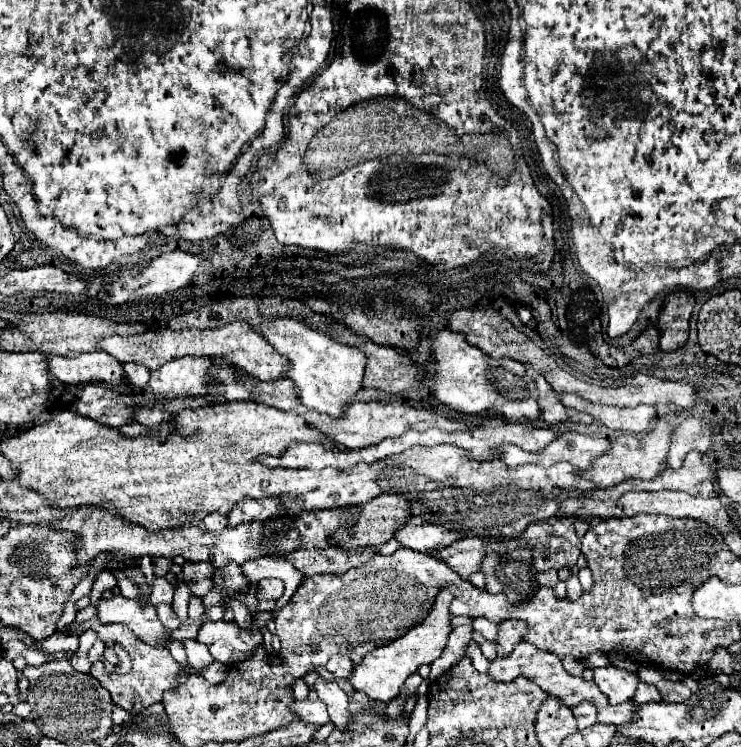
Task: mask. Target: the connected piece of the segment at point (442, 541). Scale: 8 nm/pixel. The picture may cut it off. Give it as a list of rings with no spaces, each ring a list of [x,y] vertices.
[[[414,524],[412,526],[404,526],[404,530],[400,530],[400,534],[396,534],[396,540],[412,550],[424,552],[424,554],[432,554],[432,552],[440,552],[444,546],[448,546],[454,540],[464,538],[460,532],[454,530],[446,530],[446,528],[436,528],[436,524]]]

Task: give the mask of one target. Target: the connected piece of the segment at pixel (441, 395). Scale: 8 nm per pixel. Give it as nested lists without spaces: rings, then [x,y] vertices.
[[[442,330],[434,340],[434,356],[436,356],[436,400],[450,406],[452,410],[464,414],[482,414],[492,410],[494,414],[504,416],[506,420],[538,420],[538,390],[536,382],[528,376],[526,368],[510,358],[492,358],[480,348],[466,342],[462,332]]]

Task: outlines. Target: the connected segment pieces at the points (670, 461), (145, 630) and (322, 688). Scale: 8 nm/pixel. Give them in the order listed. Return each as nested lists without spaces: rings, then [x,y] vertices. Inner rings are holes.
[[[686,418],[682,420],[670,438],[670,450],[666,456],[666,468],[678,468],[688,452],[706,452],[712,442],[710,426],[700,418]]]
[[[112,596],[110,600],[100,600],[98,602],[98,616],[104,624],[118,622],[126,624],[138,638],[144,642],[156,642],[156,646],[168,646],[170,642],[170,630],[160,624],[156,616],[156,608],[144,606],[140,608],[140,602],[136,600],[126,600],[124,596]]]
[[[318,678],[312,688],[318,692],[318,698],[326,704],[326,710],[328,710],[334,726],[346,726],[348,718],[350,718],[348,694],[336,682],[330,682],[324,678]]]

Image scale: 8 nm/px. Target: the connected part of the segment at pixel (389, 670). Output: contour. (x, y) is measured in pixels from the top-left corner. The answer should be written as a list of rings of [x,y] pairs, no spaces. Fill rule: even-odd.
[[[446,588],[440,590],[432,612],[426,616],[426,620],[422,624],[408,630],[408,634],[404,634],[396,642],[390,642],[388,646],[380,646],[380,648],[368,652],[360,664],[354,664],[352,674],[346,678],[352,684],[354,692],[364,692],[372,702],[390,702],[398,696],[404,680],[410,674],[414,674],[418,670],[418,666],[432,664],[436,658],[440,658],[440,654],[444,652],[444,646],[448,642],[450,630],[452,630],[450,612],[448,612],[450,602],[452,602],[450,590],[446,590]]]

